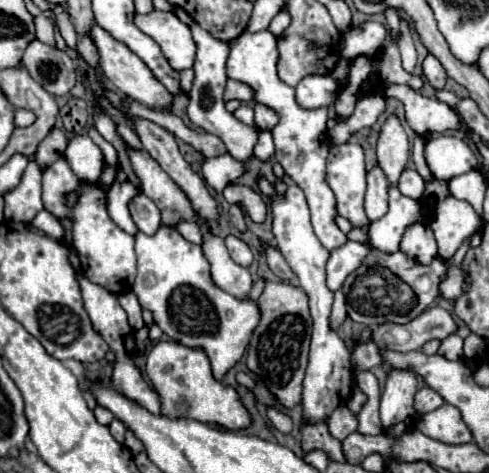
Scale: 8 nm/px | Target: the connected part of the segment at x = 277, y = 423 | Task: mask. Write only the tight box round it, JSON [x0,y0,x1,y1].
[269,408,291,434]

